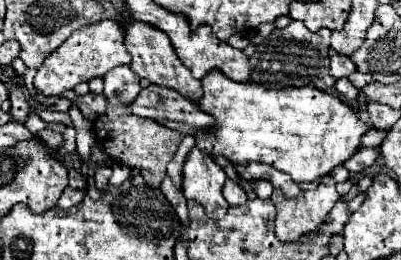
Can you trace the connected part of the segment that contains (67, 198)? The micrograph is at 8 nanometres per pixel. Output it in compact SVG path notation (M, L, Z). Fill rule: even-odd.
M67 187L67 189L63 191L63 195L59 197L59 201L57 201L57 207L61 207L61 209L69 209L69 207L73 207L73 205L79 205L79 203L83 201L83 197L85 197L85 191Z

